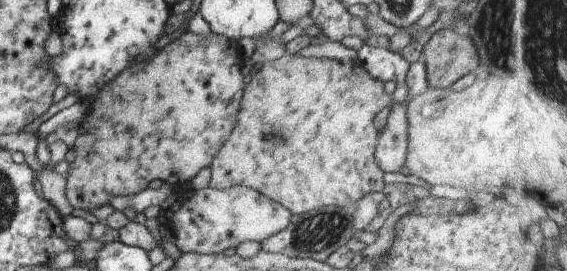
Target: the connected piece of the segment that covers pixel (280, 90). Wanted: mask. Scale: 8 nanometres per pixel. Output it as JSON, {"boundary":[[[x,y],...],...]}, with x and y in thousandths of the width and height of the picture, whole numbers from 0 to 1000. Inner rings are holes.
{"boundary":[[[501,192],[494,214],[467,229],[429,325],[413,472],[397,517],[397,528],[384,550],[384,561],[372,598],[367,686],[381,701],[399,701],[416,683],[446,694],[459,708],[459,716],[467,716],[473,731],[483,738],[483,745],[496,753],[504,775],[510,775],[515,793],[573,760],[607,764],[612,775],[621,775],[628,745],[646,712],[670,712],[679,679],[674,668],[674,642],[677,635],[670,627],[670,616],[663,605],[660,576],[661,531],[665,528],[665,480],[660,469],[660,428],[663,428],[663,417],[674,406],[677,391],[686,391],[686,376],[690,373],[690,351],[677,339],[674,310],[675,303],[656,288],[649,266],[640,255],[637,229],[630,218],[603,232],[591,218],[577,218],[573,210],[536,210],[522,207],[522,199],[519,207],[519,199],[513,203]]]}

